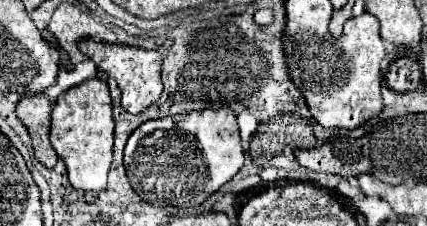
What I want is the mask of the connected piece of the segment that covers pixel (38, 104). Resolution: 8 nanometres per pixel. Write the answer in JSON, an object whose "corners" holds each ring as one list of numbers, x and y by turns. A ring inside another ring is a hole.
{"corners":[[46,95,22,97,16,107,16,113,20,113,20,121,26,127,50,125,50,111,52,111,52,101]]}

